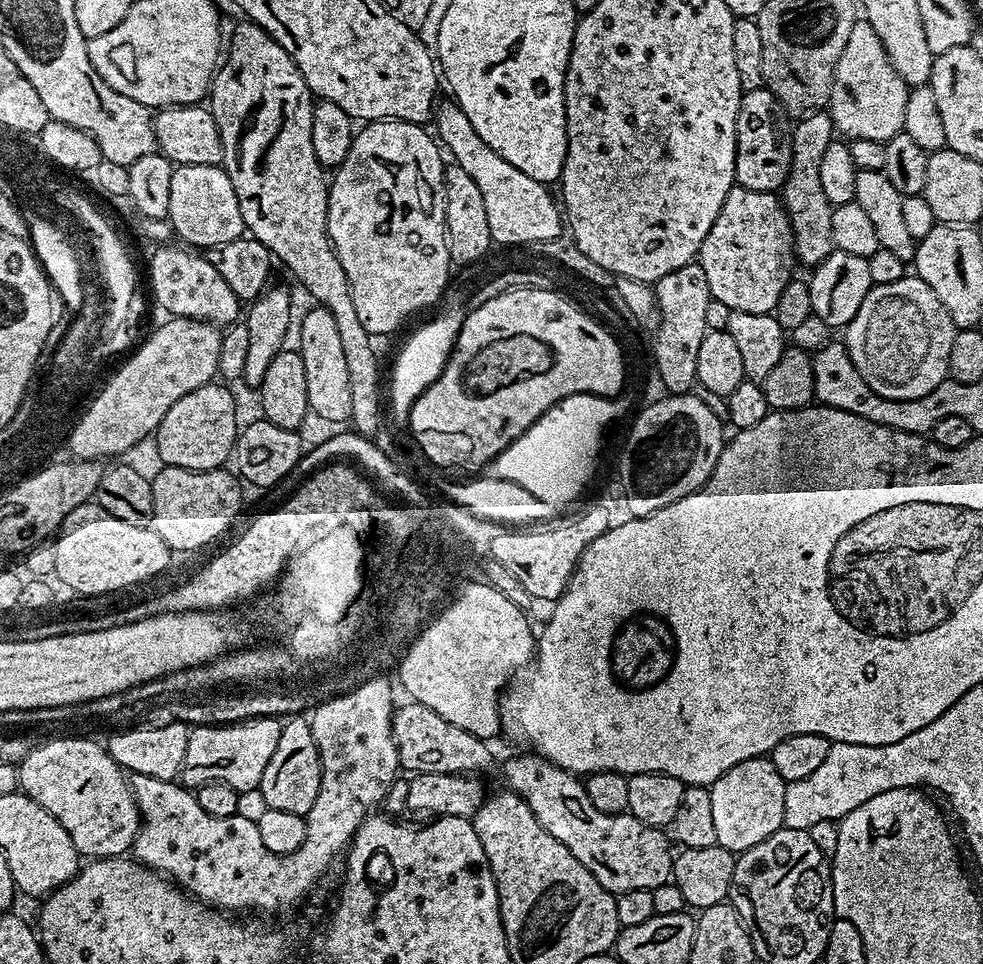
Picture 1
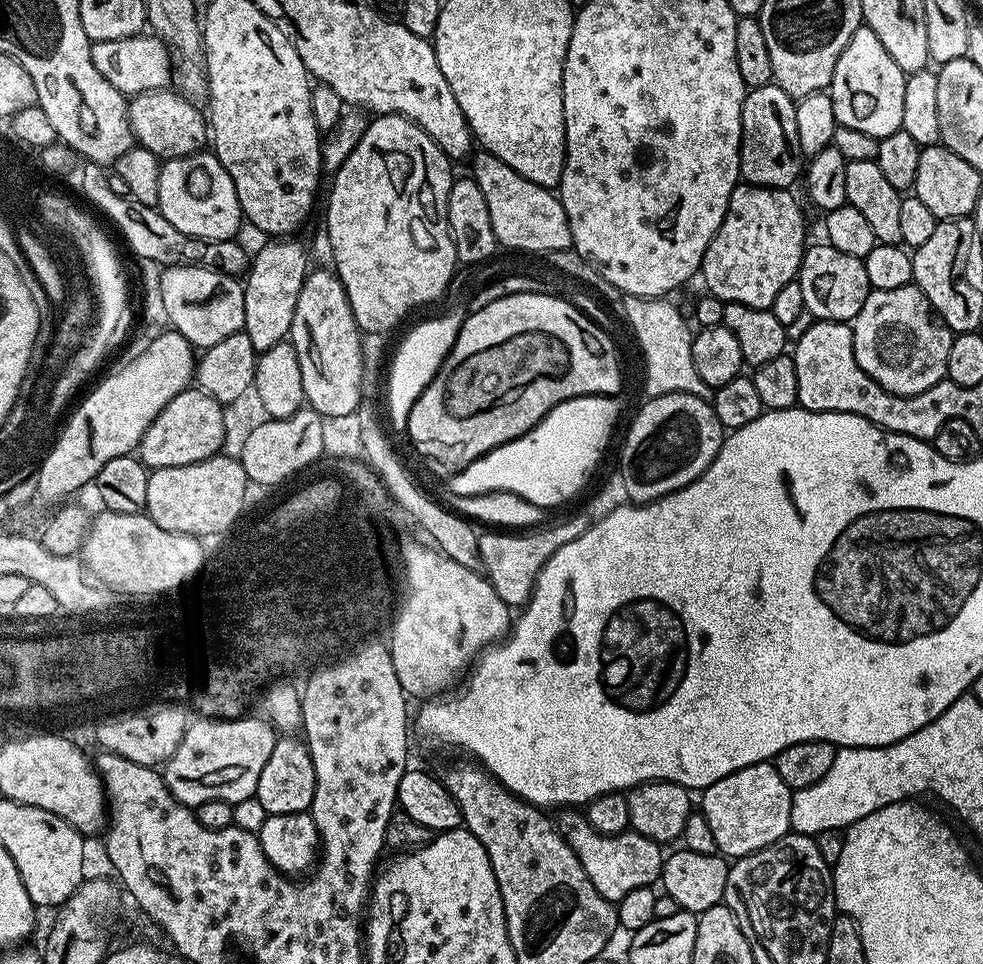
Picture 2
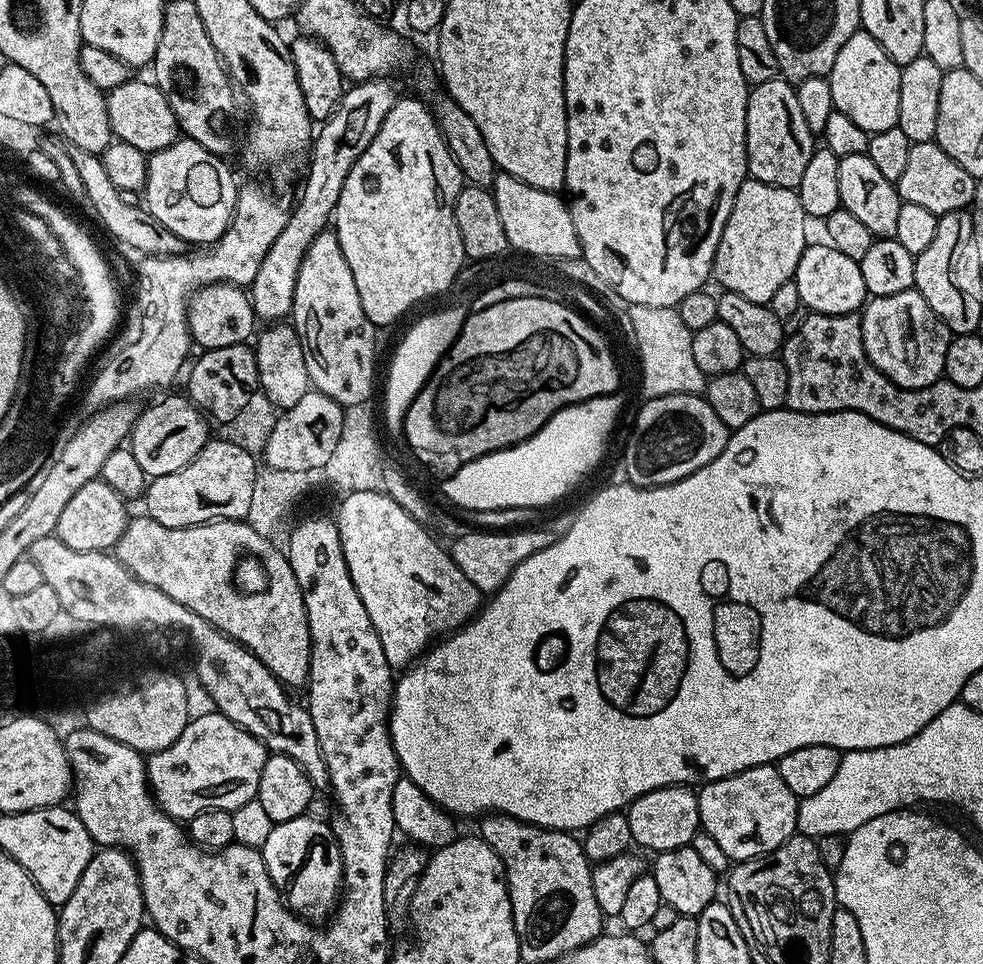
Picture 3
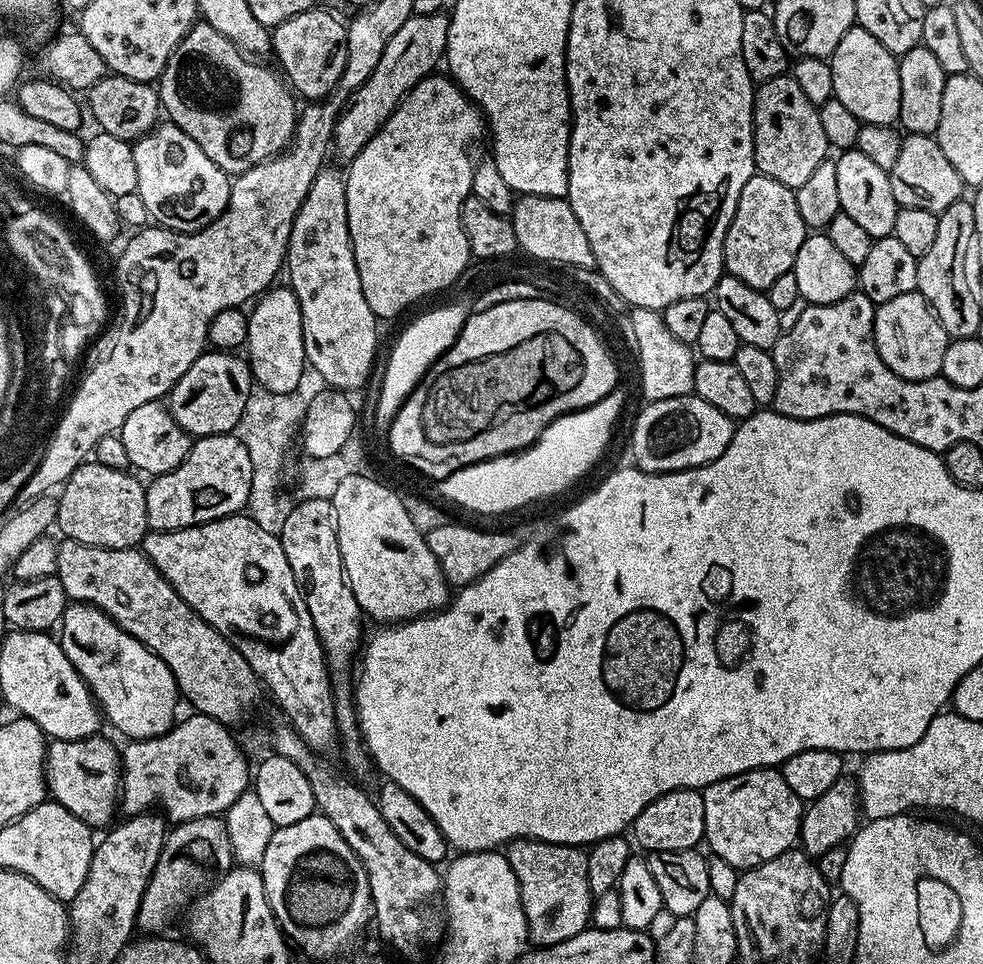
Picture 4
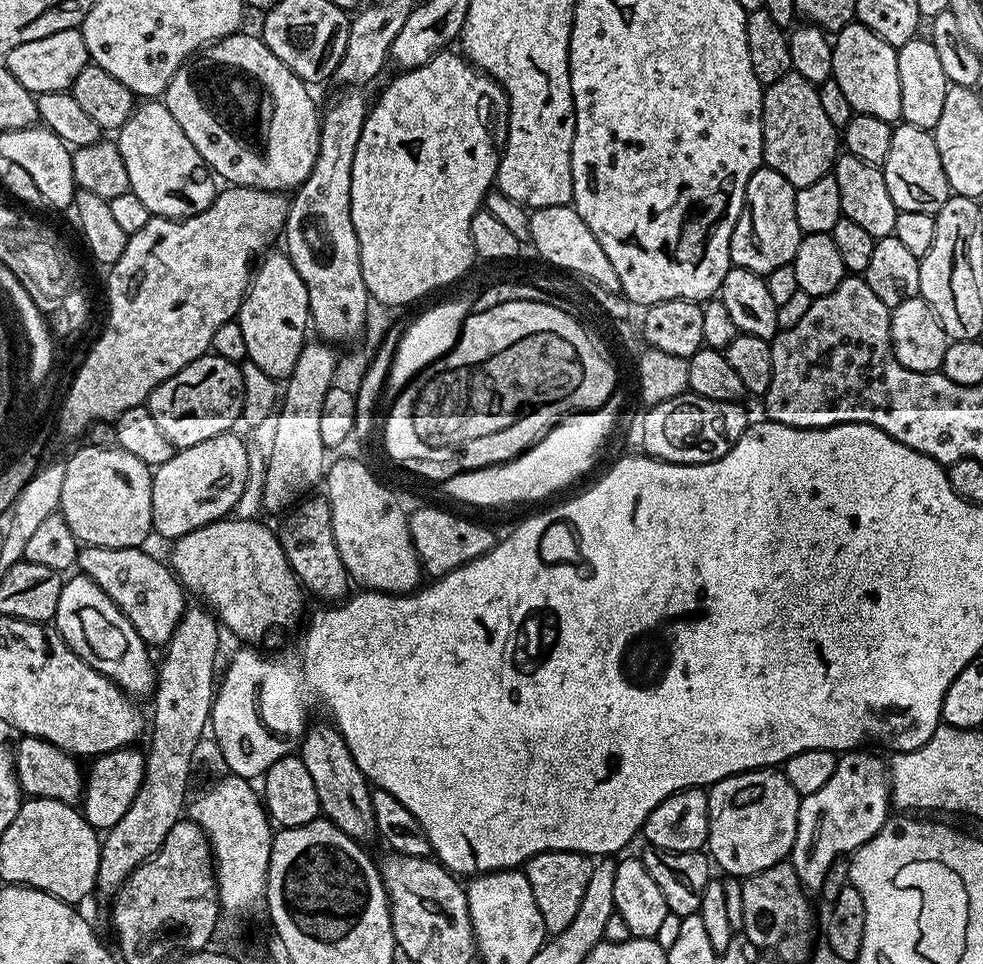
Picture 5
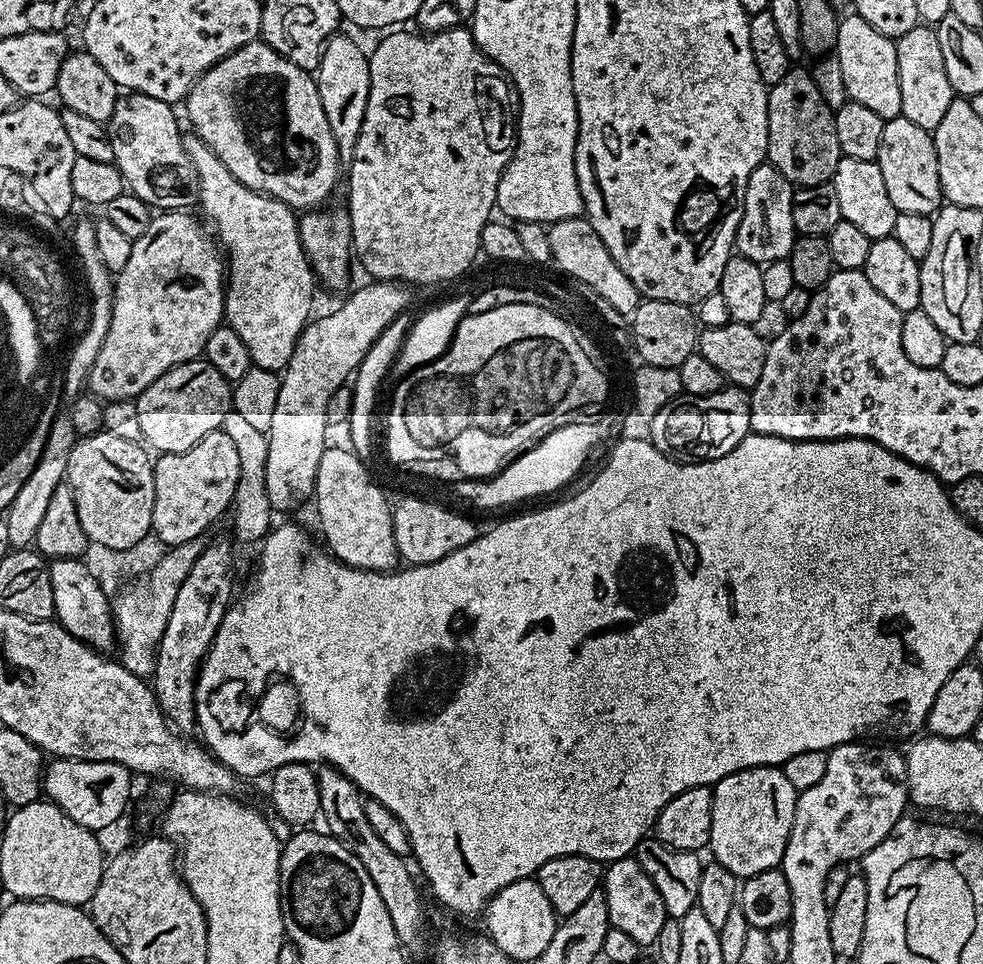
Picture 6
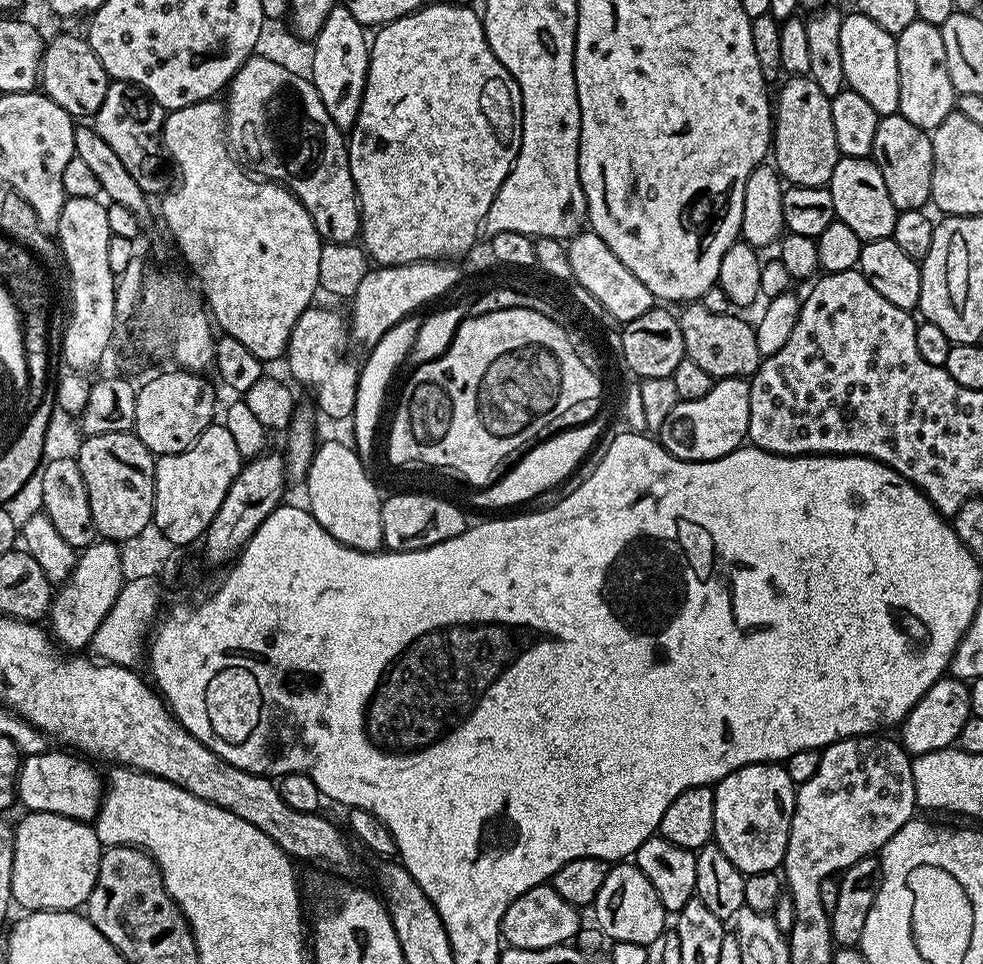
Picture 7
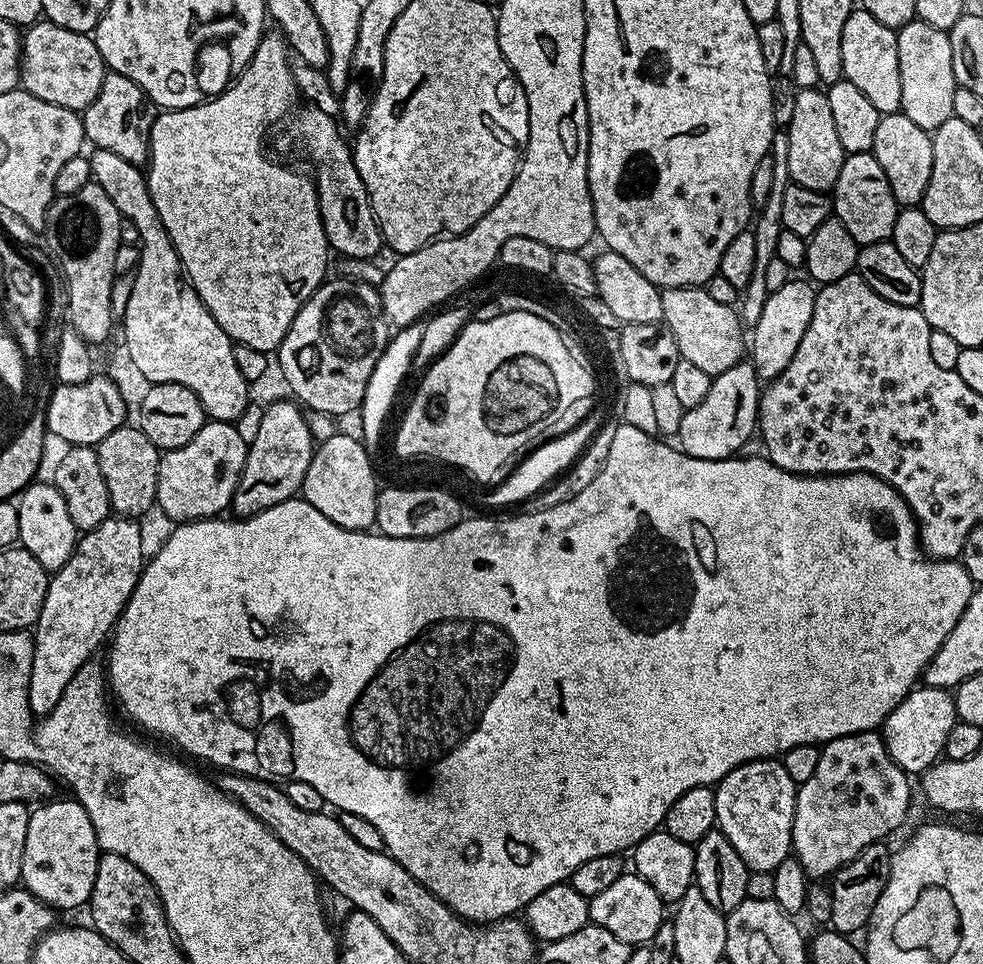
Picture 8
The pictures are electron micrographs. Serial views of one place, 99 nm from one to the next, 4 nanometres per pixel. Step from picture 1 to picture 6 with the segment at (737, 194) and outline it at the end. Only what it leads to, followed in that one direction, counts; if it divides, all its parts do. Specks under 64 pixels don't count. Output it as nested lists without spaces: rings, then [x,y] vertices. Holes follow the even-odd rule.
[[[770,163],[759,164],[750,174],[744,191],[742,218],[736,231],[735,251],[758,265],[787,260],[792,255],[798,233],[794,226],[792,193],[794,186]]]

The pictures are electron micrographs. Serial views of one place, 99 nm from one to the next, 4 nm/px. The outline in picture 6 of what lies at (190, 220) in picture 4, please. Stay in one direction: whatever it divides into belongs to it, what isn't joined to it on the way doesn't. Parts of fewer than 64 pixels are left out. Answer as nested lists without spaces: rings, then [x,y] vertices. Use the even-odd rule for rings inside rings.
[[[128,92],[117,99],[106,125],[114,150],[112,163],[122,174],[127,191],[156,210],[184,210],[198,200],[200,183],[194,162],[184,149],[176,111],[150,94]]]

